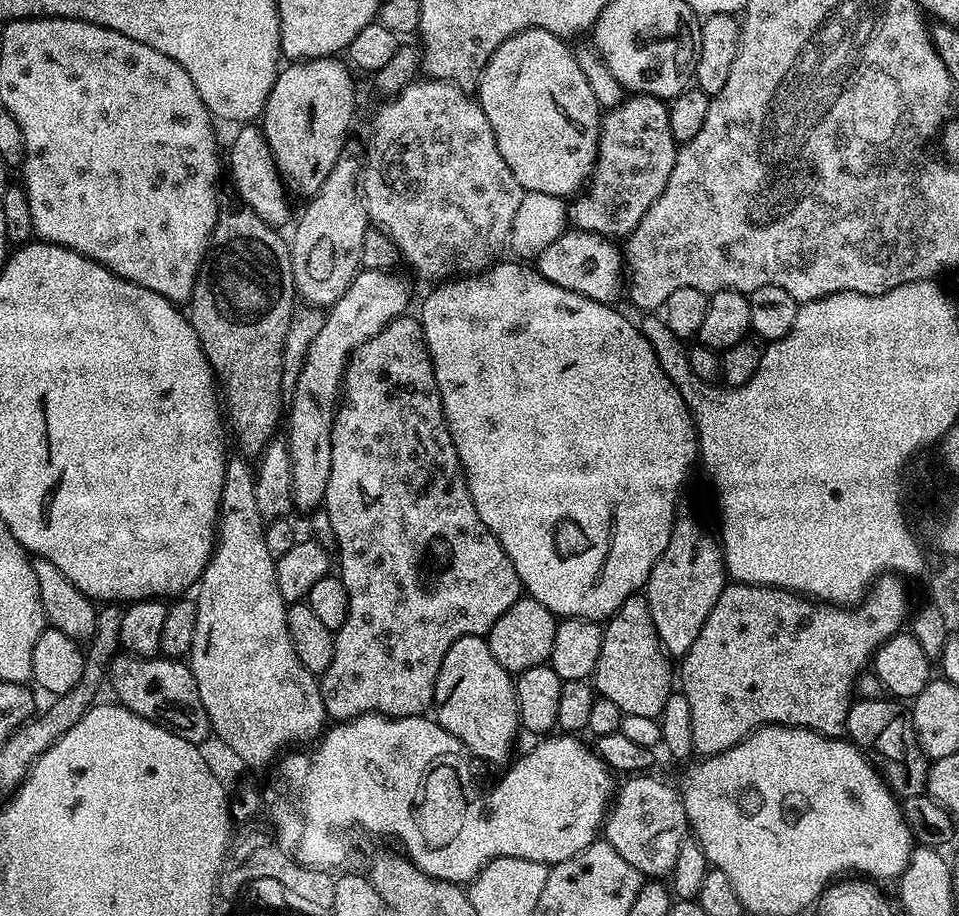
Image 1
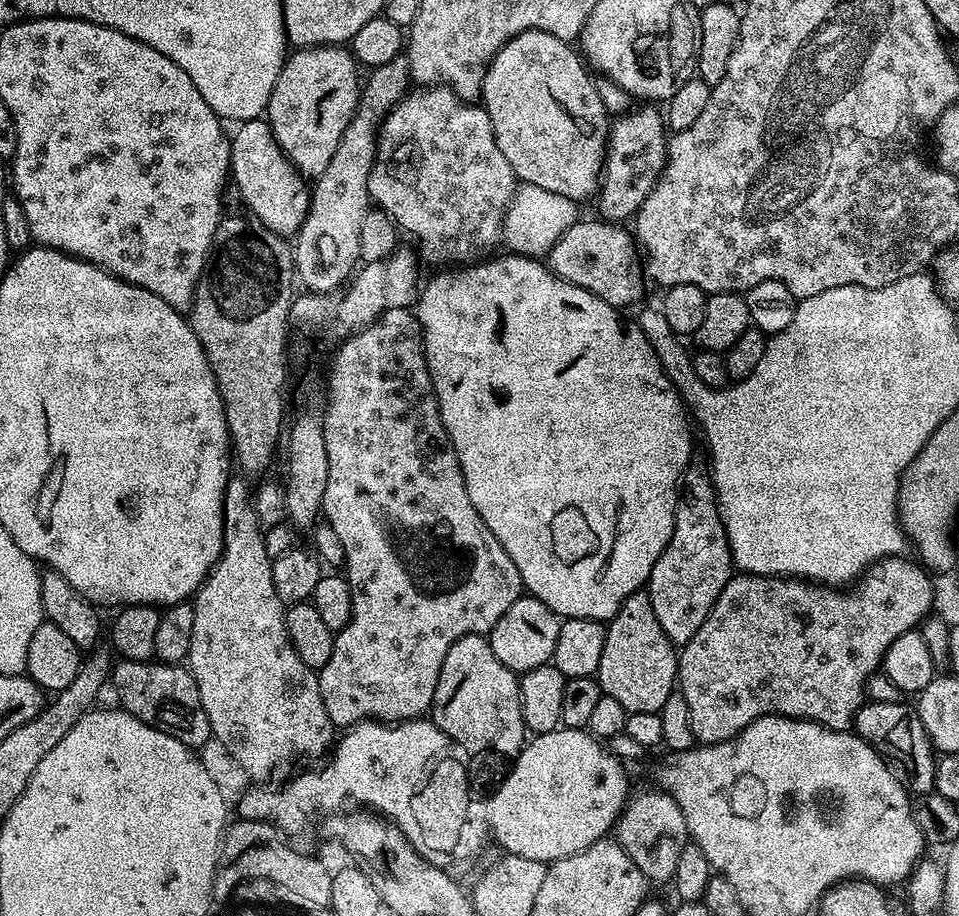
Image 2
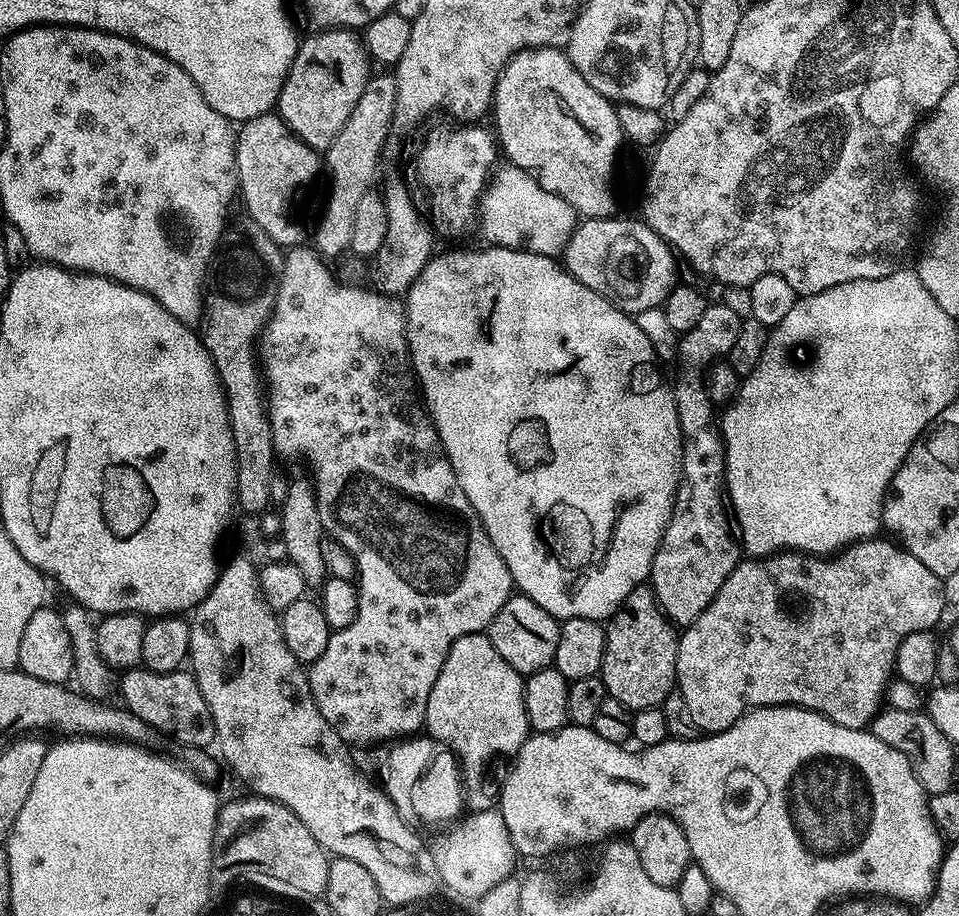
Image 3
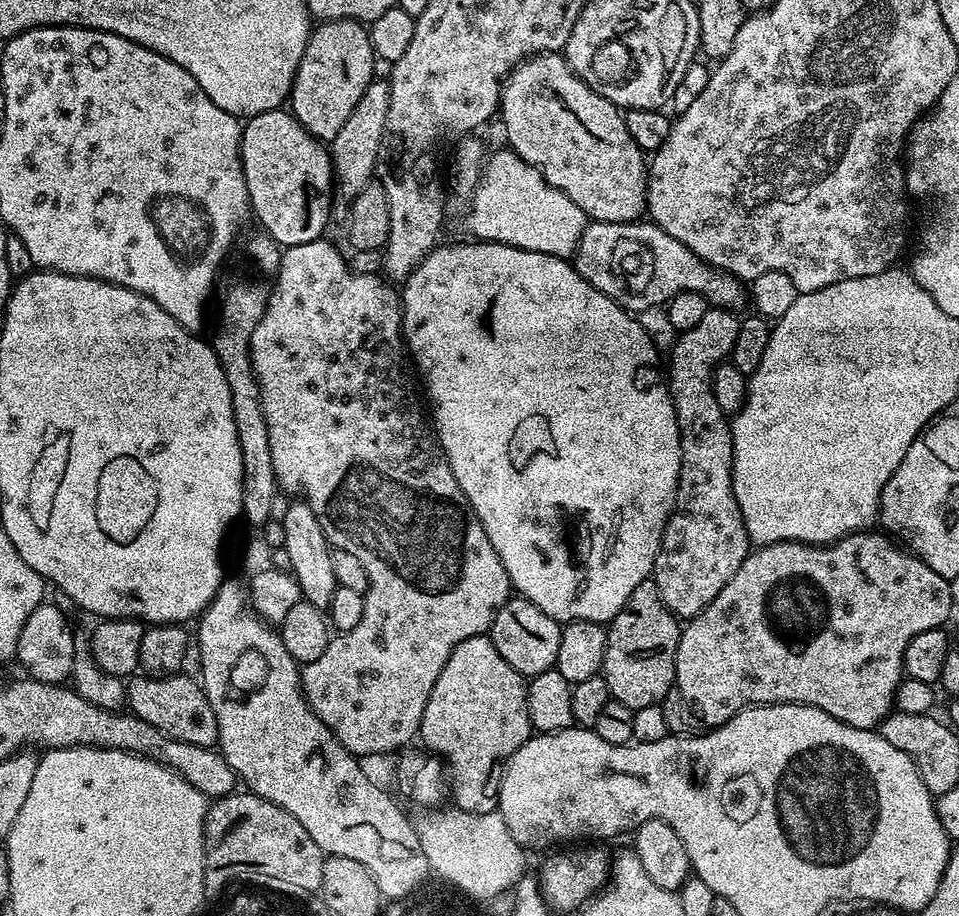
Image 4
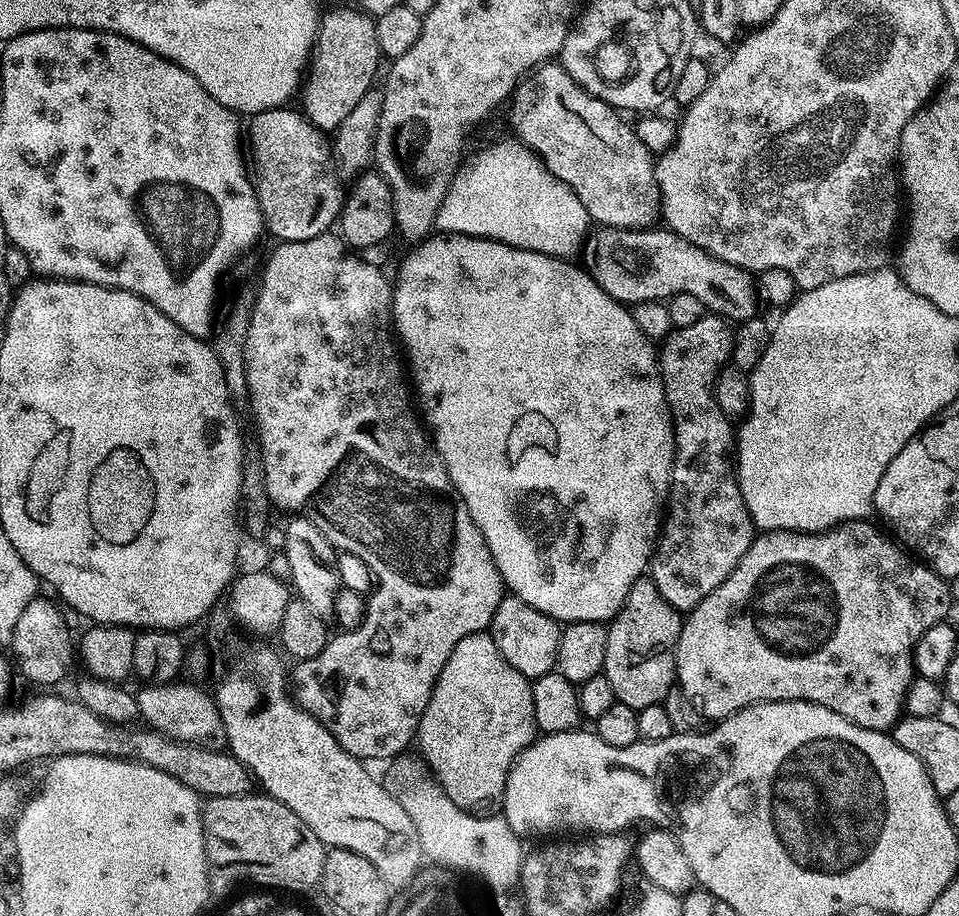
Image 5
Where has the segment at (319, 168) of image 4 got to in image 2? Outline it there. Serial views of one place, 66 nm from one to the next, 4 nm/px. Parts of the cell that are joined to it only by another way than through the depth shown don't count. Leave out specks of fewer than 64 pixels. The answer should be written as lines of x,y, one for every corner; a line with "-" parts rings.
267,119
246,120
239,125
236,133
231,133
232,162
230,176
236,180
236,188
242,199
248,203
253,217
265,224
271,232
282,237
291,237
302,226
308,213
310,188
305,177
301,176
288,163
276,140

